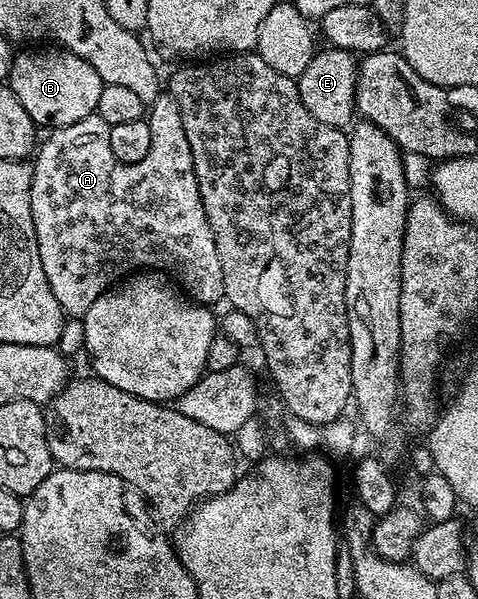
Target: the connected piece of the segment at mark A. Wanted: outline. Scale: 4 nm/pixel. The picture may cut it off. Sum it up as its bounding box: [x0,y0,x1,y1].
[30,92,224,316]

